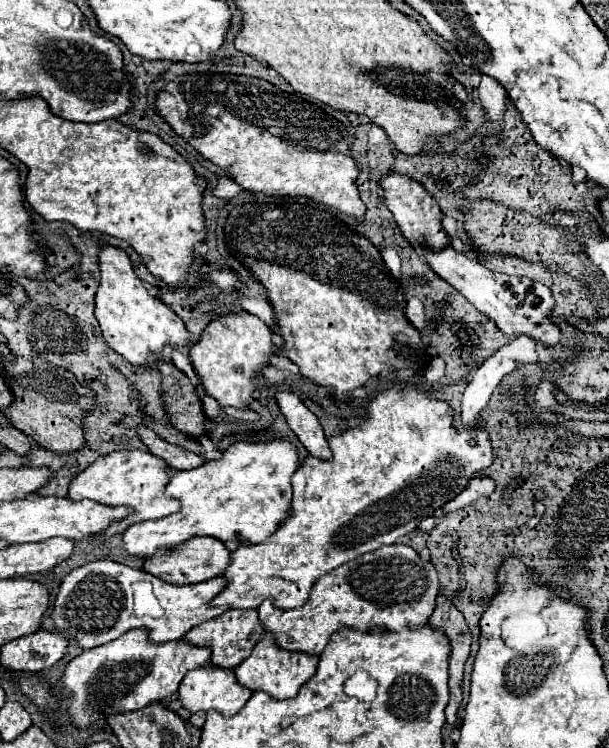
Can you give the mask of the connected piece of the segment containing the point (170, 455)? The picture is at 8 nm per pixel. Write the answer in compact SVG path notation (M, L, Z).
M138 427L138 437L148 447L150 453L154 453L160 459L164 459L172 469L194 469L194 467L200 467L204 463L204 459L198 457L196 453L186 451L186 449L182 449L178 445L166 443L164 439L160 439L148 427Z

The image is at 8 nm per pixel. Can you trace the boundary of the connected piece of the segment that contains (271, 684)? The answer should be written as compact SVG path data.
M264 633L262 641L252 649L252 655L242 661L234 673L240 685L252 689L252 691L266 691L274 699L288 699L298 695L300 687L316 673L318 657L316 655L306 655L306 653L290 653L280 647L276 647L276 641L270 633Z

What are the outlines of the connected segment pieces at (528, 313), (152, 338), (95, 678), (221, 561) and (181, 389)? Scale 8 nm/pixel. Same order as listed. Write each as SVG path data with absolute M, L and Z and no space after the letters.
M420 241L420 249L426 257L430 269L450 283L458 293L462 293L480 313L488 315L502 333L506 335L528 335L546 345L554 345L560 339L560 329L550 321L550 313L554 307L554 299L548 287L542 283L530 281L526 277L510 277L504 273L496 273L480 265L476 259L468 259L466 255L454 251L452 245L442 251L432 251Z
M100 243L98 251L98 265L100 265L100 287L96 291L96 309L94 317L100 323L102 335L126 361L132 365L148 367L148 355L158 353L164 345L186 345L190 333L182 319L164 305L158 297L150 297L144 283L136 277L128 255L122 249L116 249L108 243Z
M134 629L122 637L94 649L82 651L64 671L64 687L70 697L68 717L80 729L86 729L108 715L142 709L154 701L168 701L176 693L184 675L210 661L208 647L188 645L184 639L170 643L150 643L146 631Z
M188 539L178 547L178 551L158 551L154 559L144 559L142 561L142 571L156 575L160 579L168 579L170 583L180 583L180 585L190 585L192 583L192 573L194 573L194 583L202 583L206 579L218 577L226 571L230 563L230 551L224 547L222 541L218 539Z
M158 361L156 367L162 373L160 391L164 397L164 409L170 417L170 423L190 437L202 437L206 433L202 425L204 413L196 389L188 381L188 377L172 363Z

